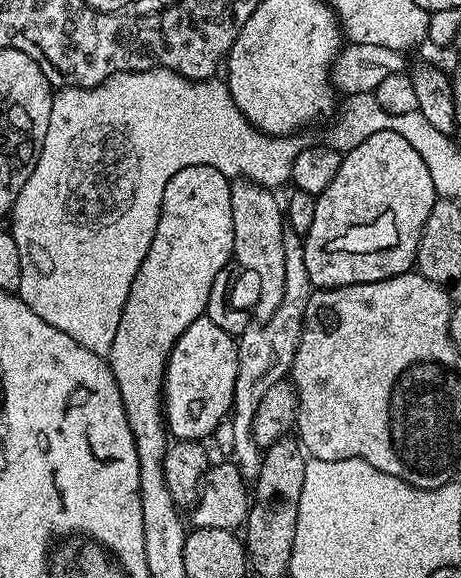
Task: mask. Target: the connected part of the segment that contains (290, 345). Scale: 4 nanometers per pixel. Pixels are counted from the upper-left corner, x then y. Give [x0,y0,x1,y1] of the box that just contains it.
[228,232,312,480]

